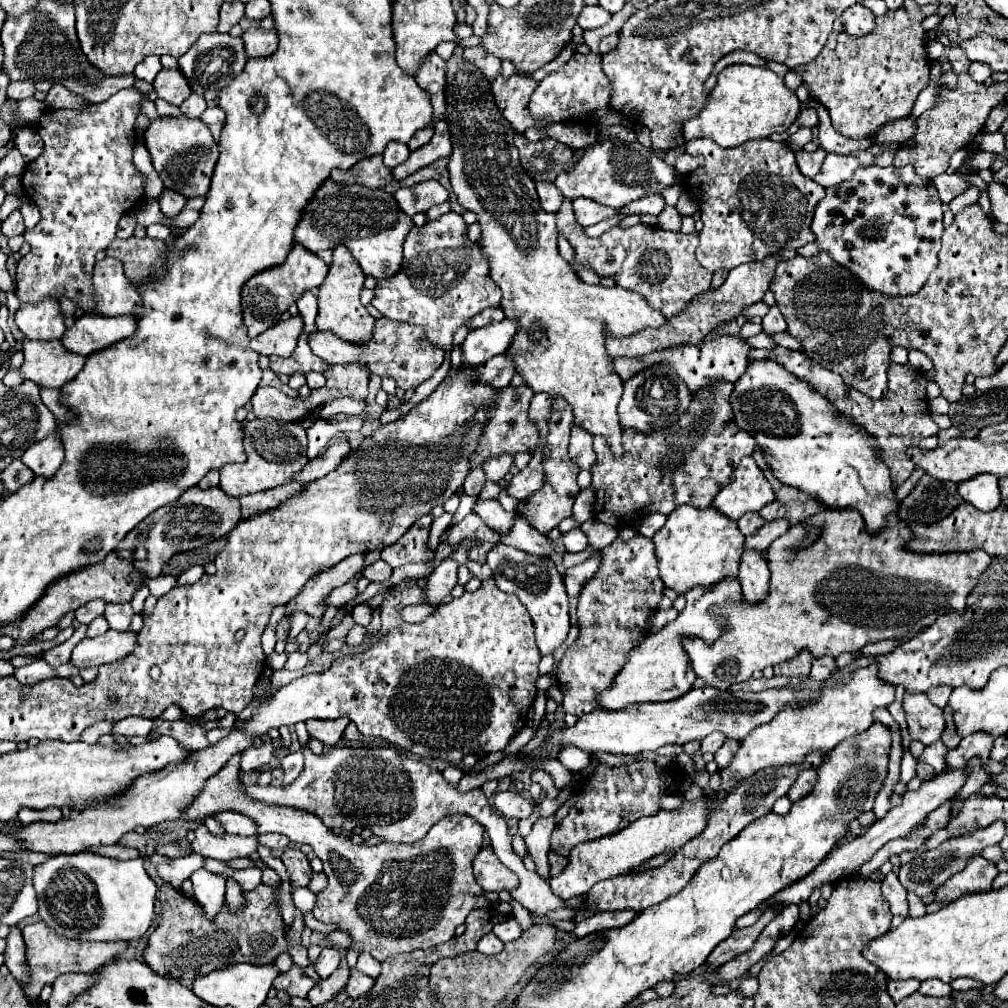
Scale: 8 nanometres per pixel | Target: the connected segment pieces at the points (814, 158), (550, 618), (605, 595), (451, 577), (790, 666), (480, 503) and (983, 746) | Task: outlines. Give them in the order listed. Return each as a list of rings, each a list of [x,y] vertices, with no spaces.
[[[804,149],[796,151],[798,167],[800,167],[800,171],[802,171],[806,177],[814,177],[814,175],[820,171],[824,157],[826,157],[826,151],[822,151],[822,149],[816,149],[814,153],[804,151]]]
[[[498,543],[488,551],[486,563],[492,569],[492,575],[502,591],[514,593],[520,603],[526,607],[534,629],[536,629],[536,643],[542,655],[552,653],[568,635],[570,619],[568,619],[568,597],[564,591],[562,575],[558,573],[554,561],[550,557],[538,557],[516,547],[508,547]]]
[[[640,533],[630,541],[616,537],[600,553],[600,571],[586,581],[578,597],[578,639],[566,649],[556,671],[556,681],[564,691],[562,707],[576,717],[598,707],[594,699],[600,691],[610,687],[614,675],[622,667],[626,651],[630,651],[638,639],[648,635],[648,623],[658,609],[664,589],[656,567],[652,539]]]
[[[444,559],[428,577],[428,591],[426,591],[426,603],[436,607],[442,603],[444,597],[450,595],[454,585],[458,583],[458,563],[454,559]]]
[[[802,649],[794,659],[790,661],[784,661],[784,663],[778,663],[774,667],[774,673],[776,675],[786,675],[786,677],[806,677],[810,673],[810,665],[812,665],[812,655],[808,649]]]
[[[476,497],[472,511],[488,527],[494,527],[494,531],[506,531],[506,527],[510,527],[510,523],[514,521],[514,513],[504,511],[498,499],[480,499],[480,497]]]
[[[974,733],[970,737],[964,737],[956,749],[948,751],[946,765],[948,767],[962,767],[974,755],[988,757],[994,741],[996,741],[996,735],[992,735],[992,733],[990,735],[988,733]]]

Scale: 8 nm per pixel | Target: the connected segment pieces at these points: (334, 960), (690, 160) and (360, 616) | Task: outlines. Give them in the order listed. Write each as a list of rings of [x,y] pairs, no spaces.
[[[324,947],[318,961],[316,961],[316,965],[314,965],[314,971],[322,979],[326,979],[330,973],[334,973],[338,969],[340,961],[342,961],[342,953],[340,953],[338,947]]]
[[[682,153],[674,161],[674,171],[680,177],[680,175],[686,175],[686,173],[692,173],[700,165],[702,165],[702,157],[692,157],[688,153]]]
[[[362,603],[362,605],[356,605],[356,607],[354,607],[354,615],[352,615],[352,617],[354,617],[356,623],[360,623],[360,625],[366,627],[366,625],[370,623],[370,615],[372,615],[370,607]]]

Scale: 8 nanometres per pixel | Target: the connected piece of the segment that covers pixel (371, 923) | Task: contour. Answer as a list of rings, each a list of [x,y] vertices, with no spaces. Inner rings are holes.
[[[234,757],[220,773],[206,781],[204,789],[182,811],[182,819],[200,821],[216,815],[218,811],[238,811],[256,823],[258,835],[282,833],[294,843],[310,845],[314,853],[322,859],[324,873],[328,875],[328,887],[316,895],[316,909],[312,913],[322,923],[336,923],[340,925],[340,929],[350,931],[350,935],[354,937],[352,949],[368,951],[378,961],[384,961],[398,953],[410,953],[414,949],[430,949],[434,945],[450,941],[454,937],[454,929],[464,923],[466,915],[472,909],[490,907],[490,903],[484,897],[478,897],[482,895],[482,889],[478,887],[472,873],[472,859],[484,843],[484,827],[476,823],[476,819],[470,819],[468,815],[448,815],[446,819],[440,819],[416,843],[356,845],[348,837],[326,829],[322,819],[318,819],[318,815],[310,811],[282,805],[266,805],[248,797],[242,787],[240,775],[230,775],[230,769],[234,769]]]

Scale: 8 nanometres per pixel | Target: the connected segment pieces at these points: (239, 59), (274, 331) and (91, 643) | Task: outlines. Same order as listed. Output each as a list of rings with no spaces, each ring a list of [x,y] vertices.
[[[214,31],[214,33],[200,35],[198,43],[194,43],[194,47],[190,47],[190,51],[178,59],[178,67],[184,73],[184,77],[188,79],[192,91],[202,95],[206,89],[220,91],[222,87],[226,87],[230,79],[242,73],[246,61],[248,61],[248,55],[246,55],[242,37],[232,37],[230,33]]]
[[[300,315],[290,317],[288,321],[278,321],[258,337],[250,339],[250,349],[260,355],[290,357],[292,351],[296,349],[302,331],[304,331],[304,321]]]
[[[106,631],[106,635],[100,637],[86,637],[82,639],[74,651],[72,657],[74,663],[78,663],[78,667],[92,667],[92,665],[104,665],[110,661],[118,661],[124,659],[126,655],[134,653],[134,649],[138,647],[138,633],[134,631]]]

